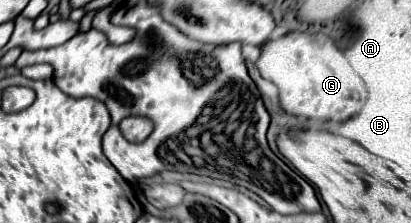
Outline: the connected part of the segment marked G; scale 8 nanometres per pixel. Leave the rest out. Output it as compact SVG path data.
M288 33L280 39L264 45L256 63L262 77L272 81L280 89L280 105L286 113L320 119L320 121L348 121L360 113L362 103L368 97L364 81L356 69L350 67L346 55L334 45L334 41L322 33Z

